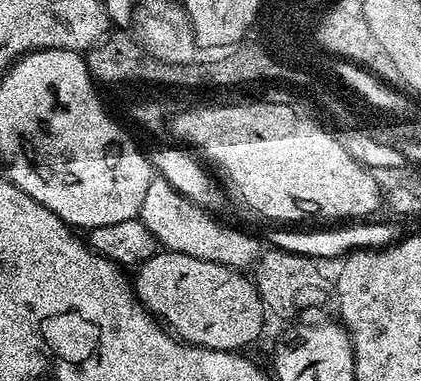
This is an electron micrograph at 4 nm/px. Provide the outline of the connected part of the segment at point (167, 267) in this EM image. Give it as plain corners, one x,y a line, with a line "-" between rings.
158,250
146,263
136,268
132,280
135,298
143,303
149,314
156,317
182,343
191,343
195,347
206,347
212,351
231,351
234,353
245,349
261,335
265,327
267,308
261,301
254,280
238,268
228,267
215,261
203,261
199,257
187,257
187,253

